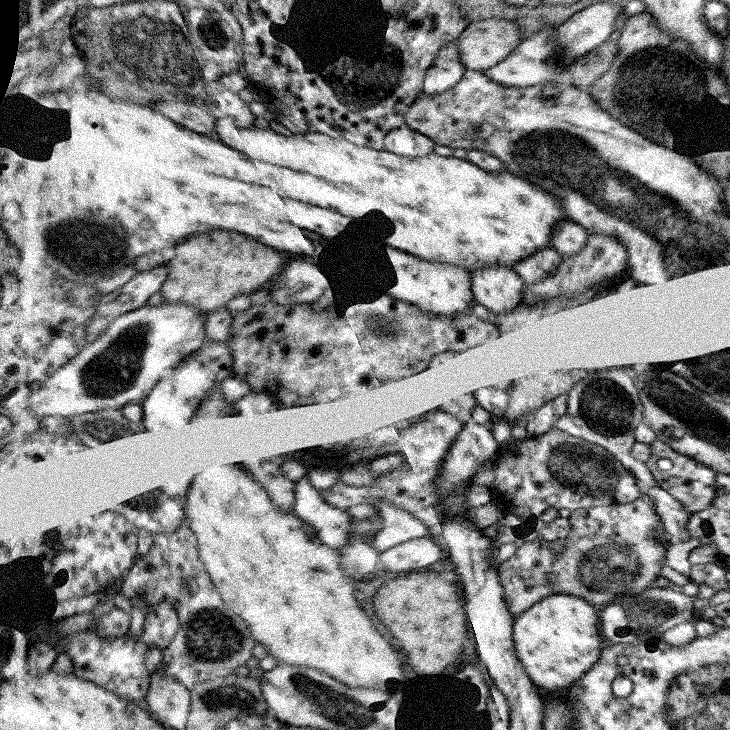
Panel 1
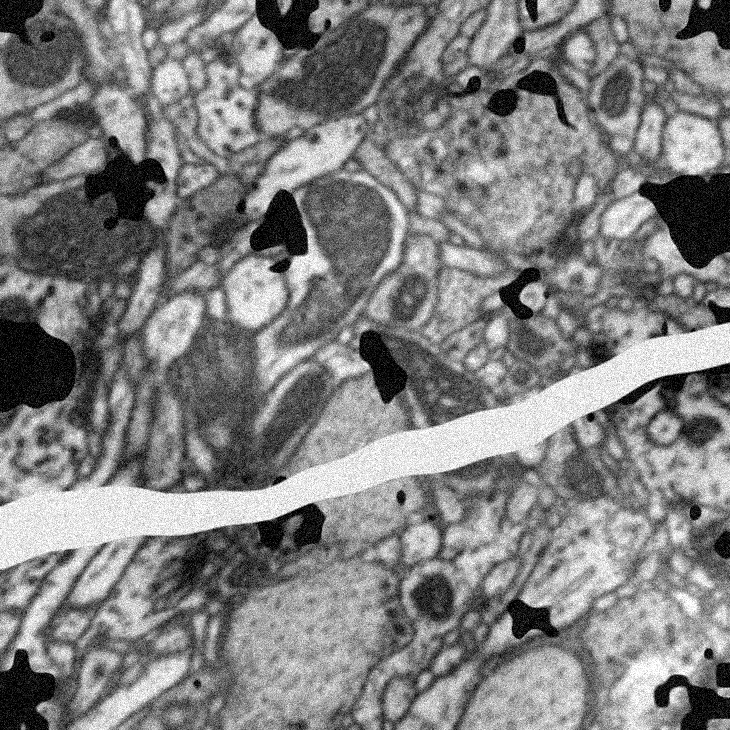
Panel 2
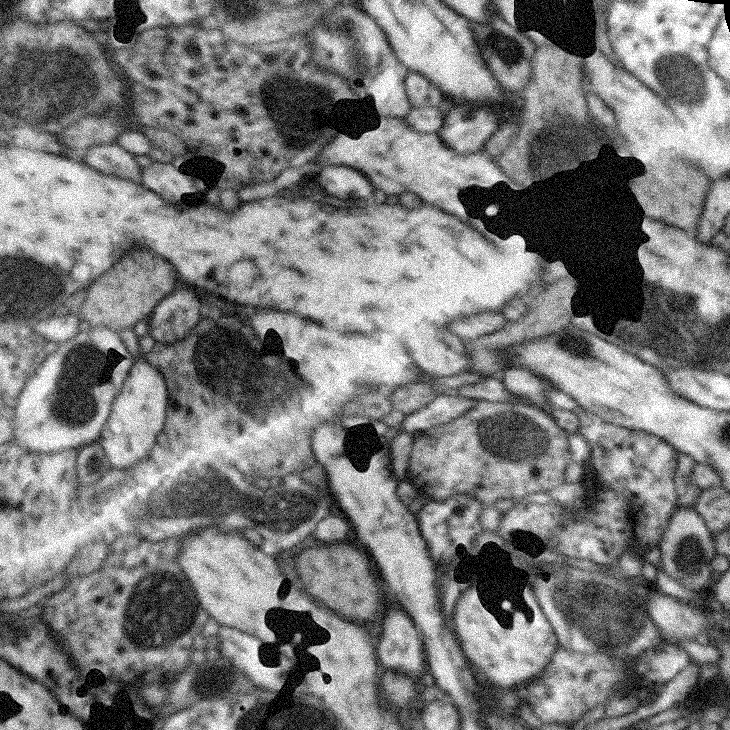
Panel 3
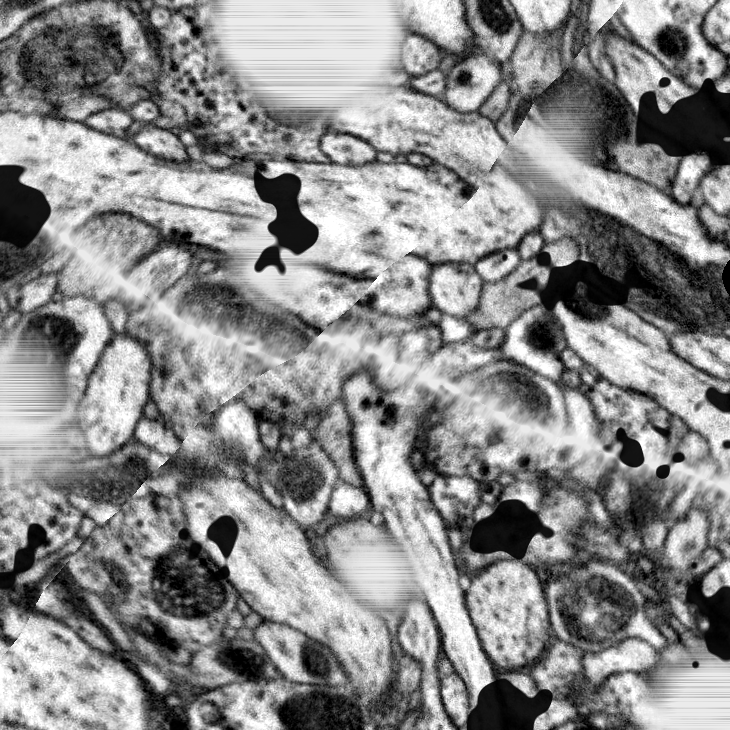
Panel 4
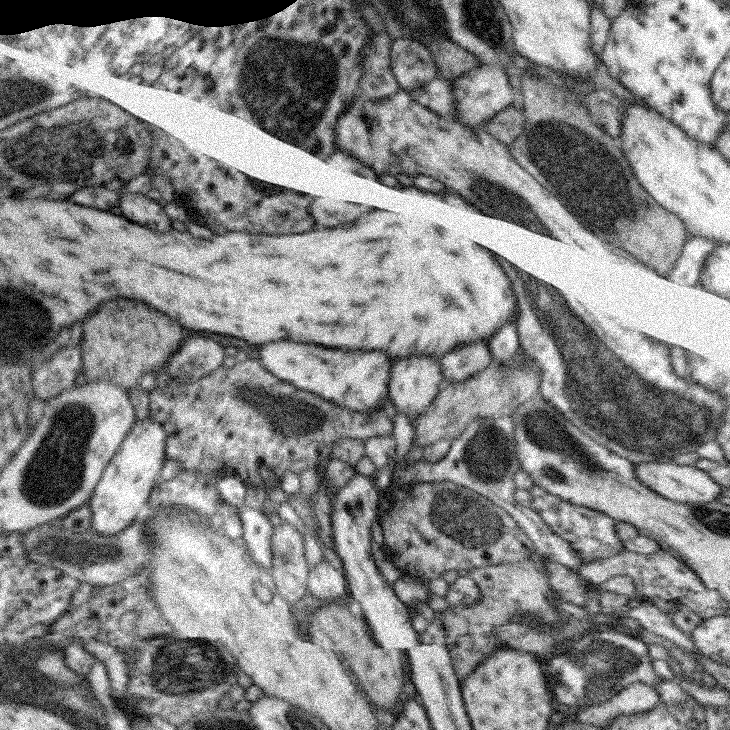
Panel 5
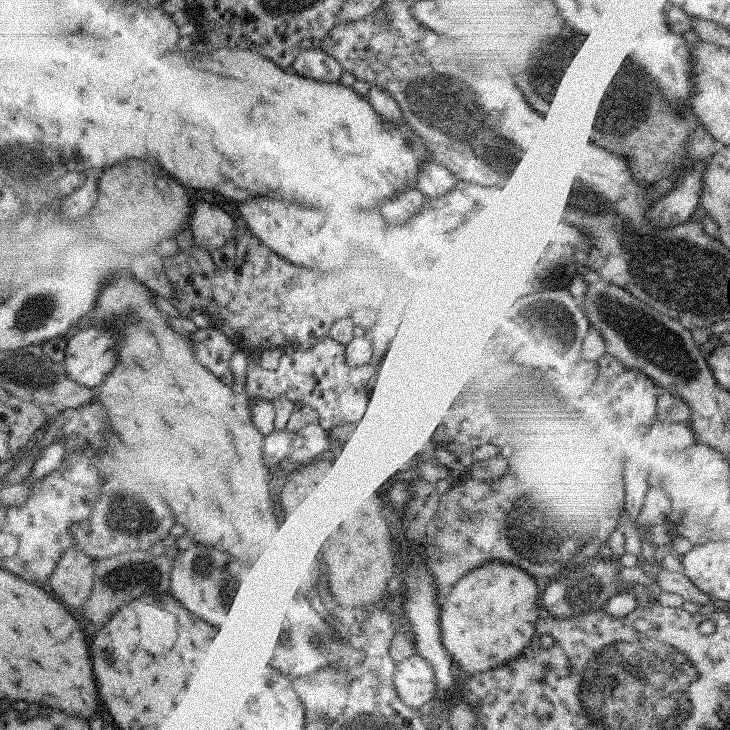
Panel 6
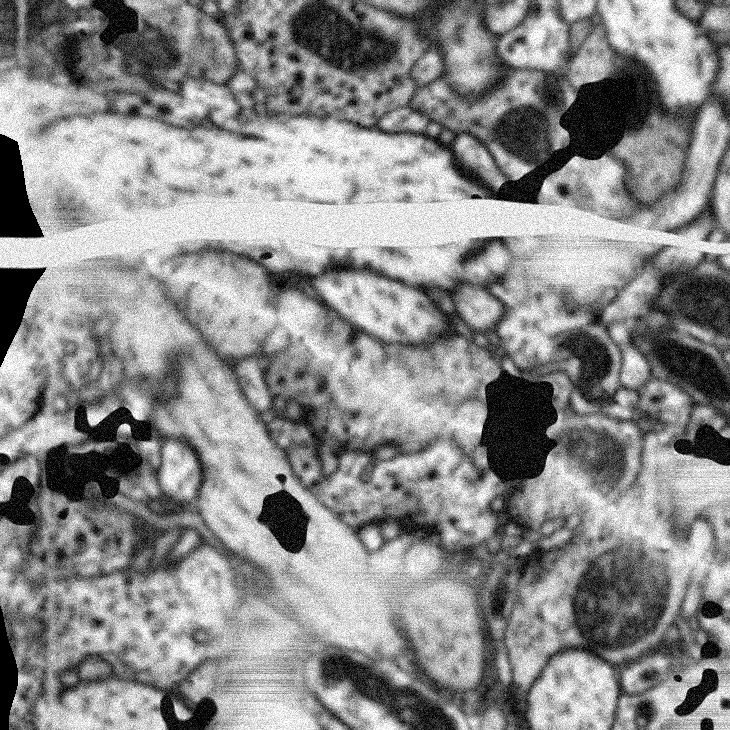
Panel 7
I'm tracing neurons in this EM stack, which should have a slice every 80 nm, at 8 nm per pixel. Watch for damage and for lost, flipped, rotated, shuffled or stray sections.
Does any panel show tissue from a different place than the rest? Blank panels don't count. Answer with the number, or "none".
2

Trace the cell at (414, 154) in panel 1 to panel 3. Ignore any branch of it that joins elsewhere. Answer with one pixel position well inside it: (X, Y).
(343, 183)

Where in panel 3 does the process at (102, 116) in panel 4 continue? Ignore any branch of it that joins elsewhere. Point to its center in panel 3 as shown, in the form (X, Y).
(116, 161)

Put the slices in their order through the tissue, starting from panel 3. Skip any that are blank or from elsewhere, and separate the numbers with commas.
3, 4, 5, 1, 6, 7

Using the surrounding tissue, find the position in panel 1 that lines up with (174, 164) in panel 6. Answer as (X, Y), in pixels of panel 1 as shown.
(261, 235)

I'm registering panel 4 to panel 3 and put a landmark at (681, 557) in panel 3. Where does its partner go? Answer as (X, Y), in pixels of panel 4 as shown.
(684, 548)

